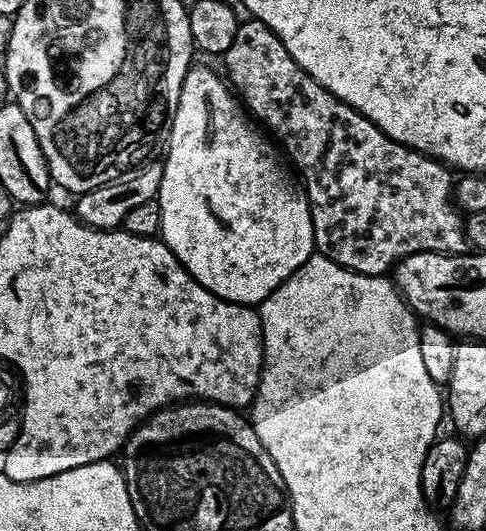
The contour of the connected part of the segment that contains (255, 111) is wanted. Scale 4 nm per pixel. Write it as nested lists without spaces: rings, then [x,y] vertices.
[[[255,19],[240,23],[238,35],[234,35],[234,43],[230,43],[222,61],[223,72],[244,108],[282,149],[284,144],[283,152],[290,161],[292,156],[291,164],[298,170],[312,206],[314,249],[319,256],[329,257],[355,273],[382,277],[391,274],[402,258],[415,253],[469,252],[465,218],[454,200],[453,170],[442,161],[390,139],[370,119],[326,91],[292,58],[270,27]]]

